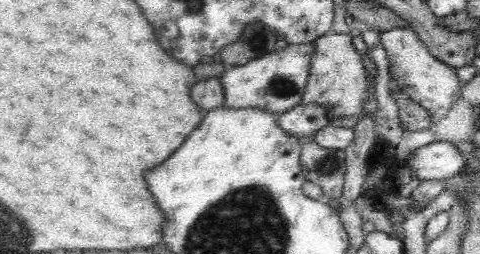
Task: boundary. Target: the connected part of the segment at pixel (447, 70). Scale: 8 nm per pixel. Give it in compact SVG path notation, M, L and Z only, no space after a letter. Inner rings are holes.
M410 25L395 26L391 30L382 31L380 43L388 56L390 76L394 74L394 78L397 78L394 84L401 82L402 86L406 86L406 94L429 112L432 123L441 122L455 101L462 96L463 84L457 77L456 68L435 58ZM392 63L394 68L391 68Z

